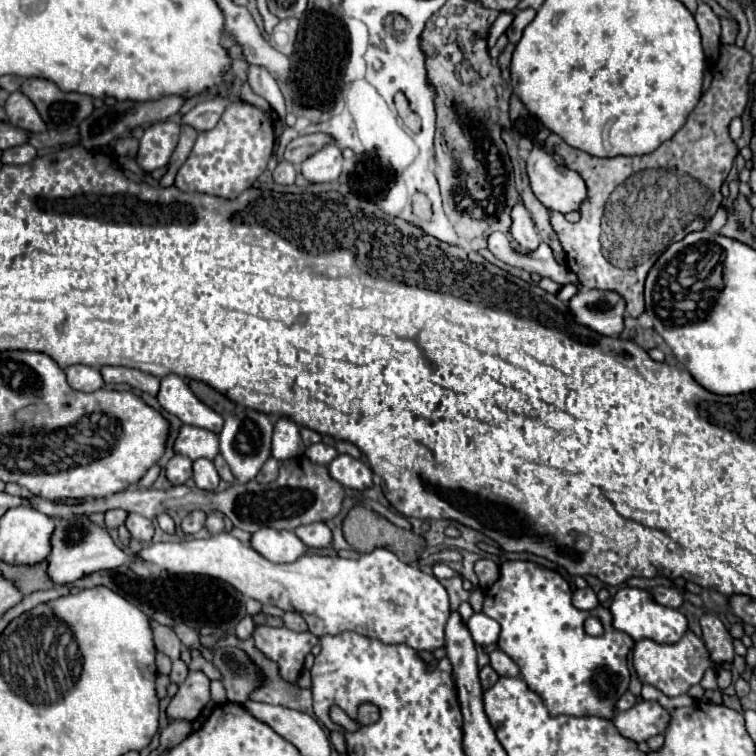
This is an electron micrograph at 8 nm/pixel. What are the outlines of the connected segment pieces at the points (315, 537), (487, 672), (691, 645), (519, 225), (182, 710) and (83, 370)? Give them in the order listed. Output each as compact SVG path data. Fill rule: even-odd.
M314 522L314 524L308 524L308 526L300 526L294 532L308 548L326 548L326 546L332 544L332 532L324 522Z
M484 666L484 668L480 668L480 682L482 682L482 688L486 690L486 688L490 688L492 684L496 684L496 680L498 680L498 674L490 668L490 666Z
M688 630L676 644L658 644L648 638L636 642L634 668L644 684L656 686L666 696L680 696L680 694L686 694L690 686L700 684L706 670L712 668L712 662L708 658L704 642L692 630Z
M518 204L514 210L512 210L512 236L516 238L516 242L522 246L522 250L526 252L532 252L538 248L540 244L540 236L536 232L536 226L528 214L528 210Z
M190 672L178 686L178 694L170 700L166 716L172 720L196 720L210 702L210 680L202 672Z
M82 364L70 366L66 370L66 376L68 376L68 384L76 390L82 390L82 392L96 392L104 386L100 370L92 368L92 366L82 366Z

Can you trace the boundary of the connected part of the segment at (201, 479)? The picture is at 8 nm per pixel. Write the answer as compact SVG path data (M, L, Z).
M198 458L194 460L194 482L198 488L202 490L208 490L208 492L214 492L218 488L218 472L212 464L212 460L208 458Z

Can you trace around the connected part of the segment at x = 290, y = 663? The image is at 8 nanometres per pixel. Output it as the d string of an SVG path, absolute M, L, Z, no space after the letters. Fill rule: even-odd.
M256 626L254 640L268 658L280 664L282 676L292 682L298 678L306 654L318 642L318 638L310 632L292 632L288 628L270 626Z

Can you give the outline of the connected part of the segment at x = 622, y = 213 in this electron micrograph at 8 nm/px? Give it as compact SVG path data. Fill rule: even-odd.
M722 44L718 58L710 64L712 70L712 84L708 92L700 98L698 106L690 112L686 124L664 144L660 144L658 150L644 156L616 156L616 158L596 158L590 156L578 148L568 146L560 136L550 134L542 142L542 150L556 154L564 160L564 164L572 170L576 170L586 186L588 186L588 200L582 204L582 218L578 224L568 222L562 214L554 212L550 216L550 224L554 232L558 234L562 248L566 252L566 264L568 268L578 276L584 288L592 290L614 290L626 300L626 312L632 318L642 316L644 312L644 278L652 264L658 260L662 250L668 248L670 242L680 240L692 226L702 228L696 224L704 224L720 206L722 194L720 186L726 178L726 174L732 168L732 162L738 154L736 144L728 136L728 124L732 118L740 116L748 102L748 76L750 76L750 64L752 58L744 48ZM590 188L594 190L596 200L600 198L604 202L604 214L598 224L590 224Z

